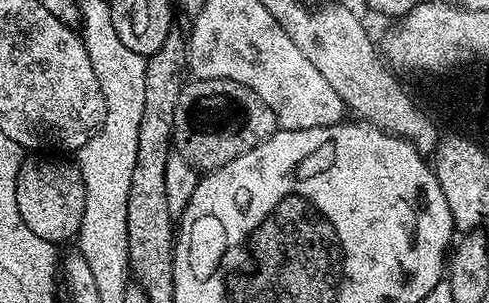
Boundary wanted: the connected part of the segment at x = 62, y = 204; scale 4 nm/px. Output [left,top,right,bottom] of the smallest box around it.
[17,153,86,245]

